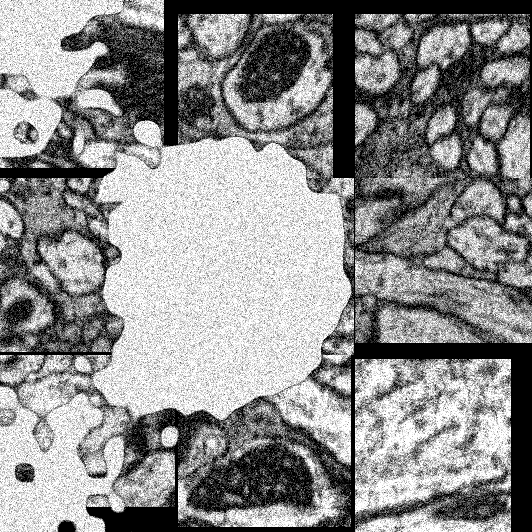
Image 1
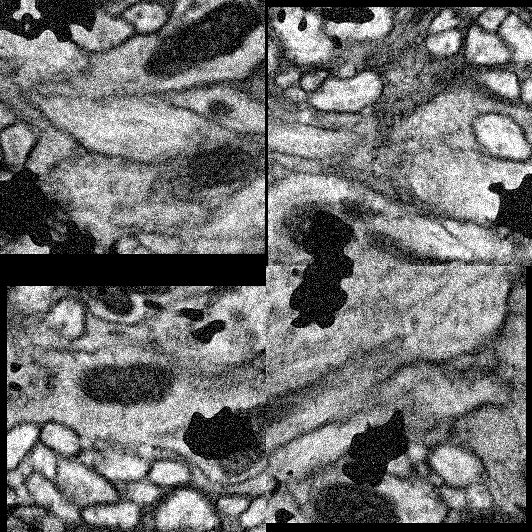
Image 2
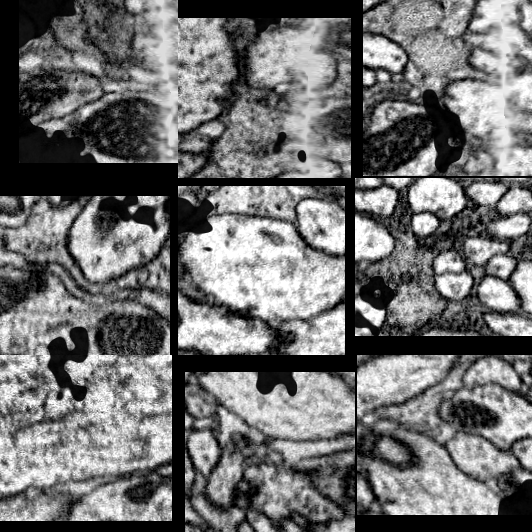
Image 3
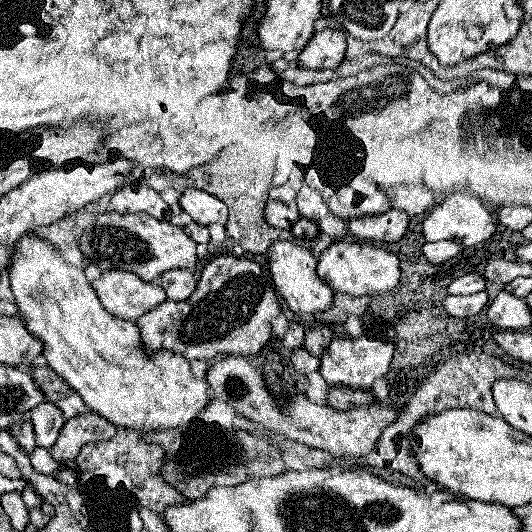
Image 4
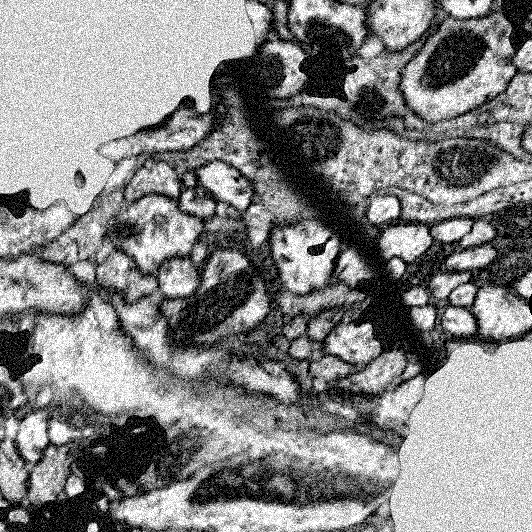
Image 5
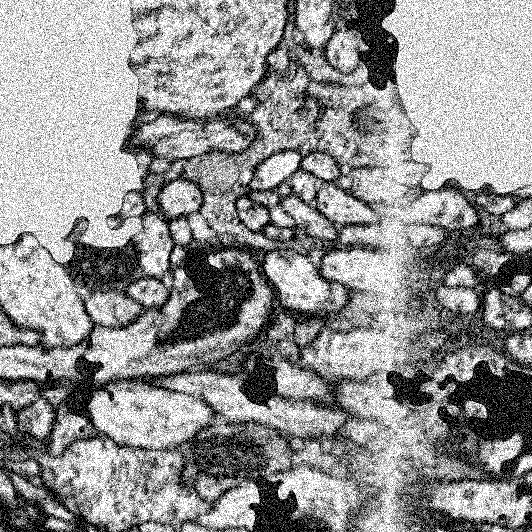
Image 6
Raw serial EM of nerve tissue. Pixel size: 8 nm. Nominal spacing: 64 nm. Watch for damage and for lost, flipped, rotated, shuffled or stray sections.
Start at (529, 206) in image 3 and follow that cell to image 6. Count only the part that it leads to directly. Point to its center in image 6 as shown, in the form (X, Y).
(527, 212)

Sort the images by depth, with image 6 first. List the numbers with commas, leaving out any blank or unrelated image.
6, 2, 4, 3, 5, 1

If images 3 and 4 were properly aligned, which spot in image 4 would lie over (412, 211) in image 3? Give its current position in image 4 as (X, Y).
(425, 241)

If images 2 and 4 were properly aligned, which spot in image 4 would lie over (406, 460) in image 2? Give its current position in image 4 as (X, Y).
(160, 202)

